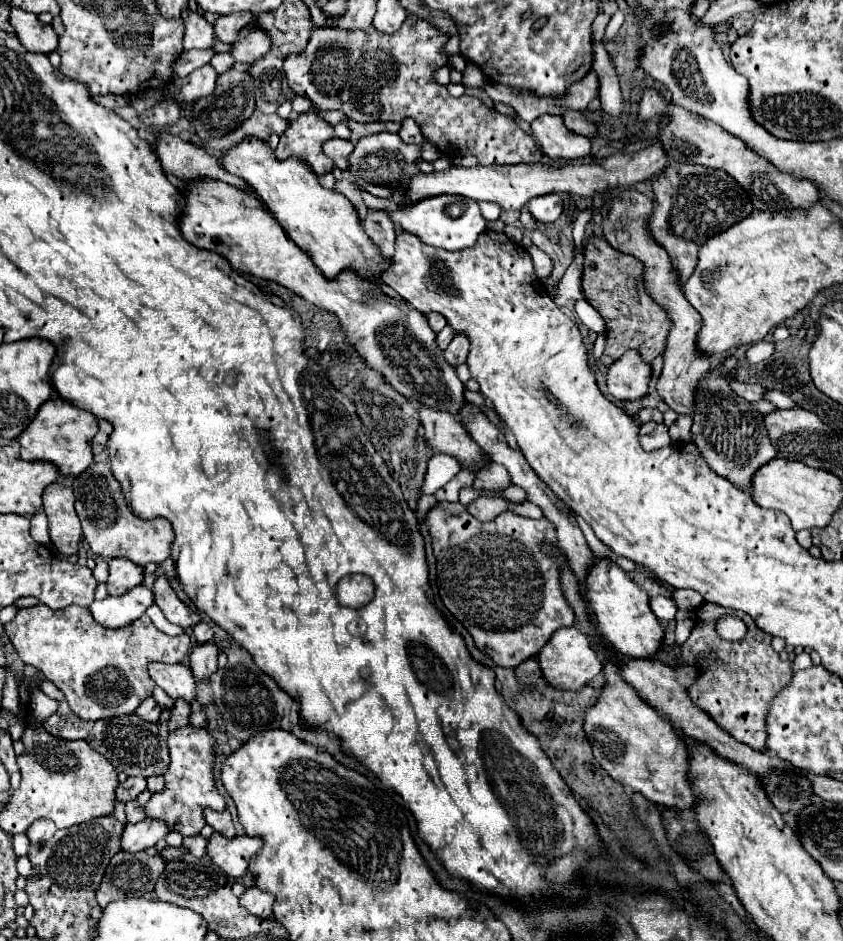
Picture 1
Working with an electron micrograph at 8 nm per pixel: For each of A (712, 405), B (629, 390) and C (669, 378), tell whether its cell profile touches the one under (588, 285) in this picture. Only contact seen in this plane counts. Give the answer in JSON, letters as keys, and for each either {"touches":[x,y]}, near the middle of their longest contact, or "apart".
{"A":"apart","B":{"touches":[635,352]},"C":{"touches":[644,288]}}

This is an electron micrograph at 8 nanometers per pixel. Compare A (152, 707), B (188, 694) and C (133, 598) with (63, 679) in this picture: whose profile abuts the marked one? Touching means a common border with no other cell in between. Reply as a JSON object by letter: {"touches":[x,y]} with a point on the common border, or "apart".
{"A":{"touches":[140,703]},"B":{"touches":[159,661]},"C":{"touches":[111,627]}}

